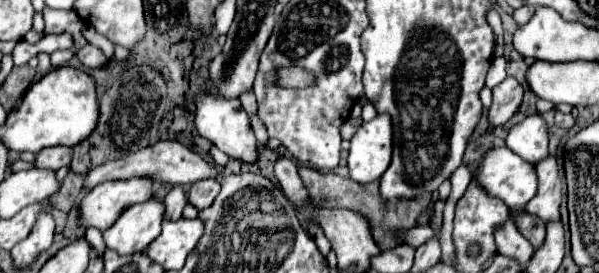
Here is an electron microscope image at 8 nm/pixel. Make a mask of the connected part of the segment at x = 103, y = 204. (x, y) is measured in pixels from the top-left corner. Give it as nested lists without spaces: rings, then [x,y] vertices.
[[[148,179],[106,181],[96,185],[78,207],[80,227],[98,227],[106,231],[112,227],[126,207],[148,201],[152,197],[152,183]]]

